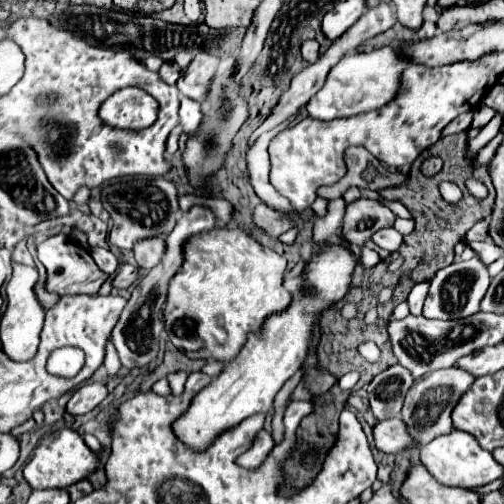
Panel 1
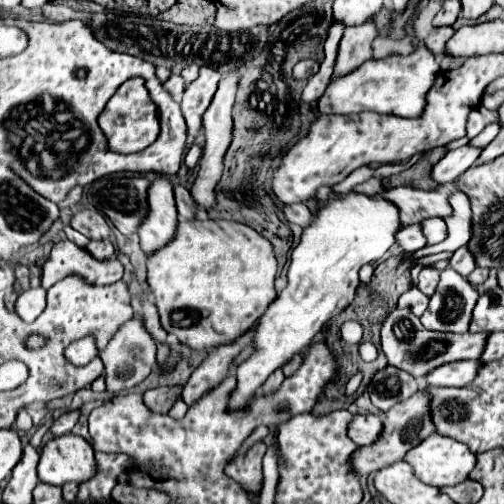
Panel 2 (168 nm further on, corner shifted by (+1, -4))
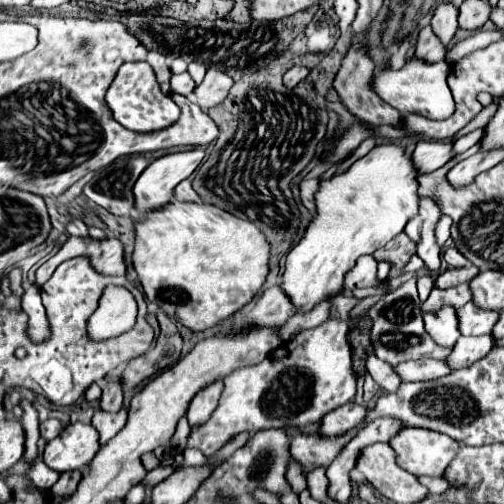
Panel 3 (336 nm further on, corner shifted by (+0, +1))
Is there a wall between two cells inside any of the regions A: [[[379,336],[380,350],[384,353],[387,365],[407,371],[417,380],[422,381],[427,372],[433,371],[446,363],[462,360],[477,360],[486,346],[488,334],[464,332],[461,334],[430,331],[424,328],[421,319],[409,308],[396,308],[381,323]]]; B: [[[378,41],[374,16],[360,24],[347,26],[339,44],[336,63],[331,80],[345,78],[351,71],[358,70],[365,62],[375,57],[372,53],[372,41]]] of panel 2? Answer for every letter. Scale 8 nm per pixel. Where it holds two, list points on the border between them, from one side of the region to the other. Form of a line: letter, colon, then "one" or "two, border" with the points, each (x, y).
A: one
B: one

